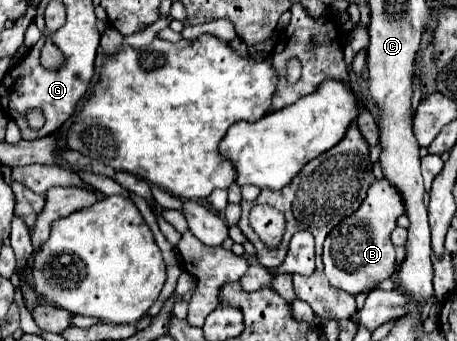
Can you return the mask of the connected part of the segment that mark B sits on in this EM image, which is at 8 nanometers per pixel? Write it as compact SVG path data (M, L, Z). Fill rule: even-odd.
M374 180L368 196L364 198L362 206L356 210L354 216L346 218L350 226L354 226L352 244L346 246L344 240L336 240L340 236L340 226L326 238L324 242L324 272L334 288L340 288L348 294L372 292L380 282L392 278L396 274L396 252L390 240L390 232L396 228L396 220L404 214L404 200L398 190L390 184L390 180ZM350 252L350 258L346 256Z

